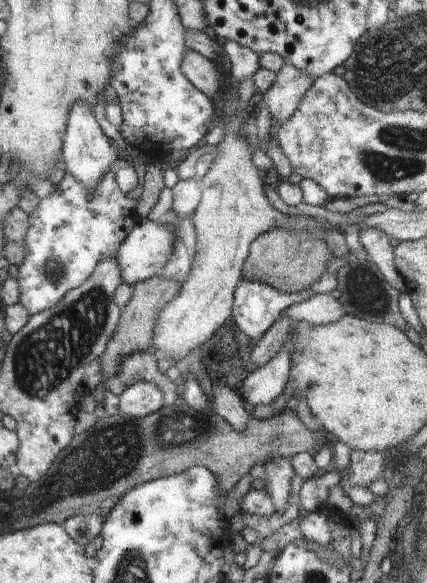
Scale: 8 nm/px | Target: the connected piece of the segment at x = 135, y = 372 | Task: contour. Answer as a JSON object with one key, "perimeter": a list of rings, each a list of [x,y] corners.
{"perimeter":[[[152,351],[133,352],[119,364],[118,376],[128,387],[136,382],[151,382],[163,394],[165,407],[175,404],[179,397],[175,381],[170,380],[157,365],[158,358]]]}

